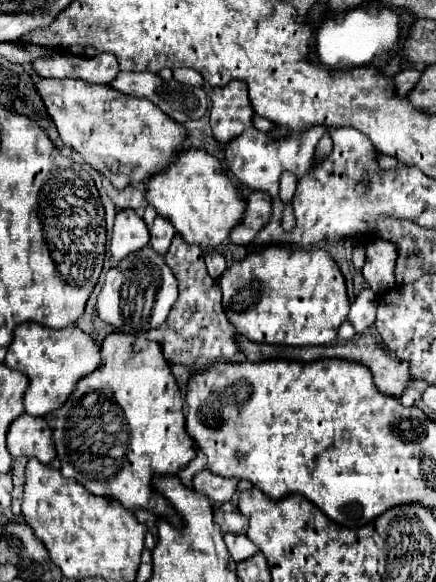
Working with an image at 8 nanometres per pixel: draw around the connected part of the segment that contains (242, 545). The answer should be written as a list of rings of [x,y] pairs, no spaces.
[[[224,534],[224,542],[234,562],[244,562],[246,558],[252,558],[260,552],[258,546],[248,540],[246,534]]]

